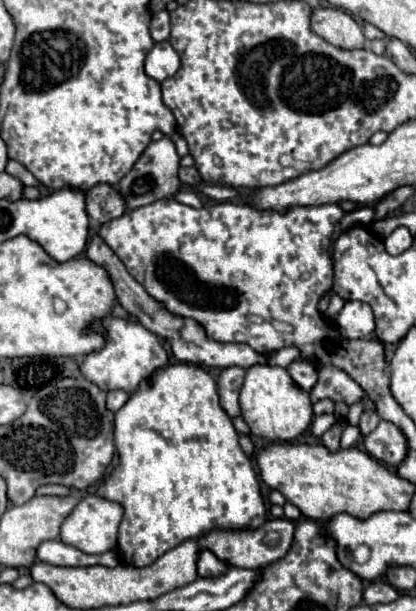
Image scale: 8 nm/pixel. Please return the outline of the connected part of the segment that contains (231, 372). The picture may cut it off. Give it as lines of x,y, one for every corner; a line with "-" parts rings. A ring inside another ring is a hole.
230,366
224,368
218,376
218,396
220,396
220,406
226,410
226,414
230,418
240,414
240,406
238,406
238,396
240,396
240,388
244,382
246,370
238,368
238,366

